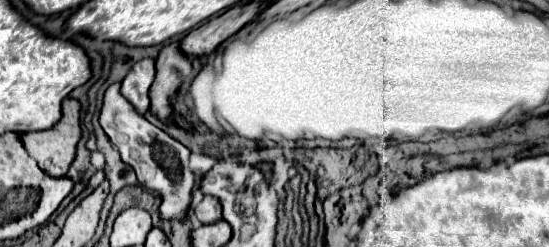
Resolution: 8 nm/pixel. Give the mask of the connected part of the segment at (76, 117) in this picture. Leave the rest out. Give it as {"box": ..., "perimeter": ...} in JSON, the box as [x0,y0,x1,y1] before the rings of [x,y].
{"box":[22,99,82,177],"perimeter":[[[64,99],[62,119],[46,131],[34,131],[22,135],[24,147],[36,163],[54,177],[66,175],[72,161],[76,159],[78,137],[82,137],[80,127],[80,101]]]}

